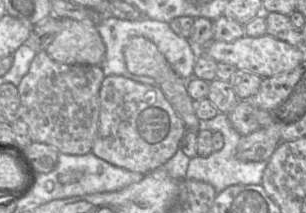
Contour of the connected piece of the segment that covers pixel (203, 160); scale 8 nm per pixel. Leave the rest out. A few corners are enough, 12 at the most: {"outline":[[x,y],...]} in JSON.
{"outline":[[227,114],[200,121],[220,132],[224,146],[190,159],[186,178],[219,193],[232,185],[261,184],[267,161],[240,161],[241,135]]}

